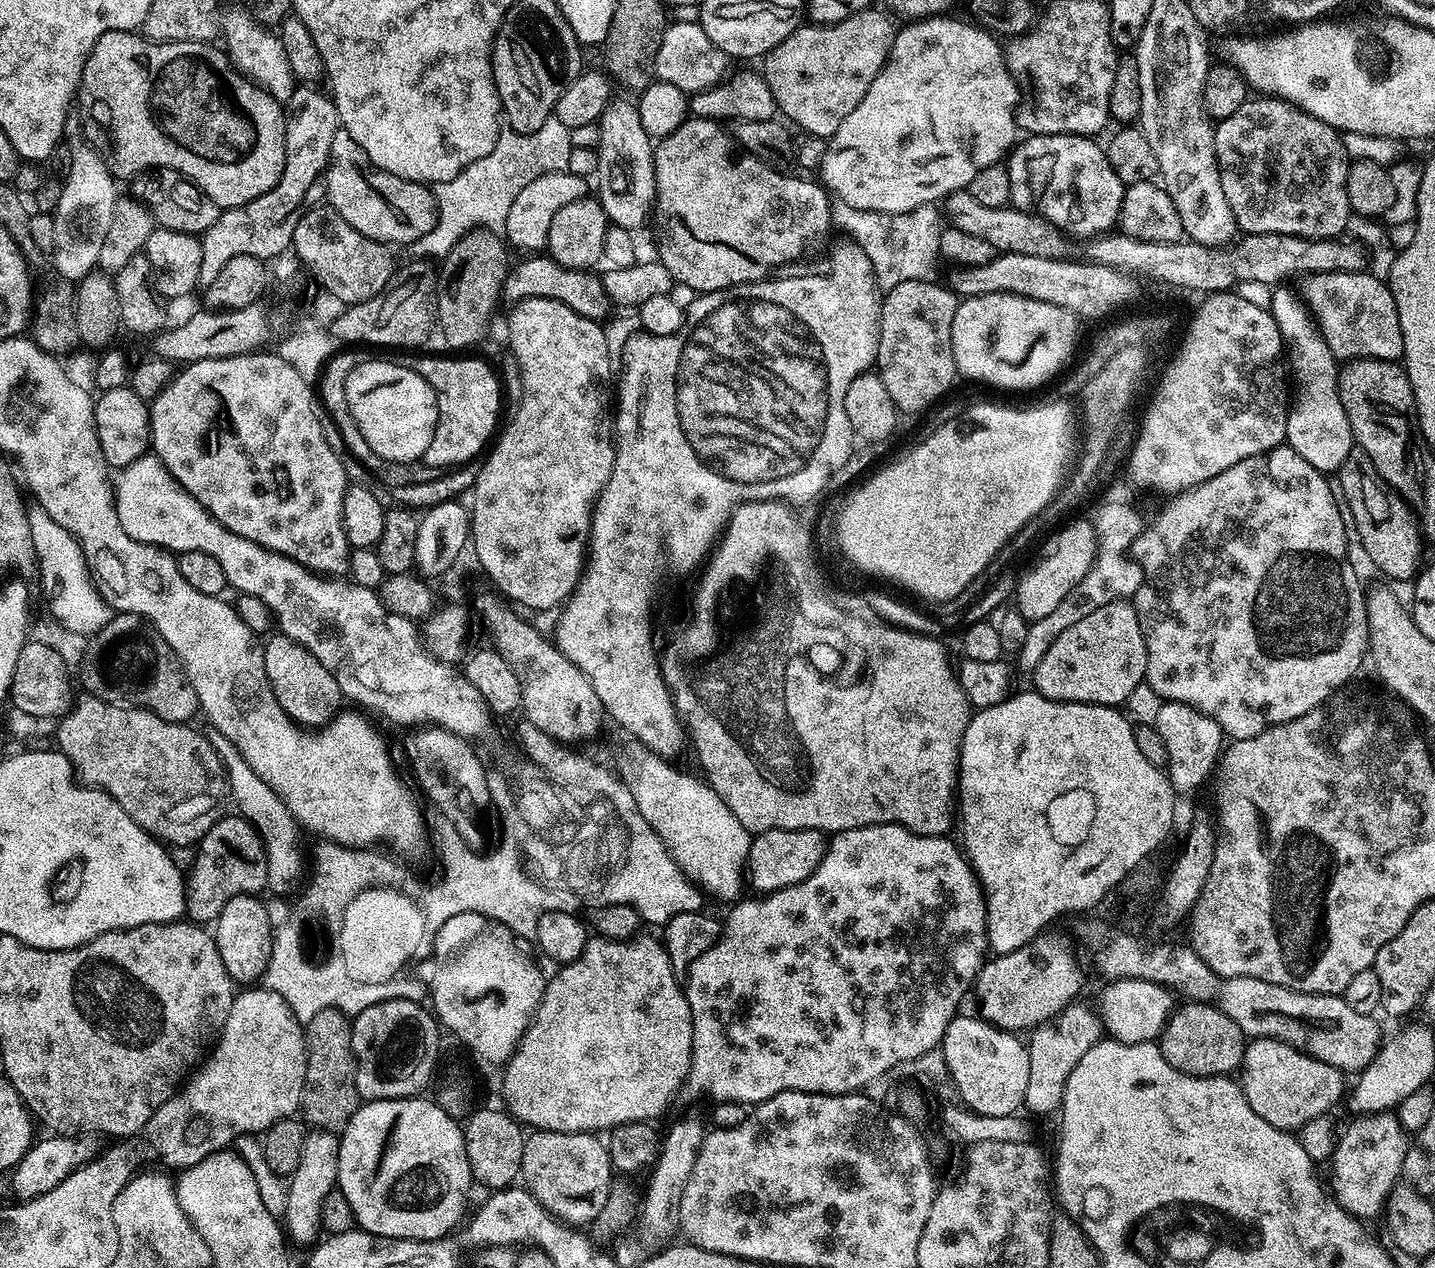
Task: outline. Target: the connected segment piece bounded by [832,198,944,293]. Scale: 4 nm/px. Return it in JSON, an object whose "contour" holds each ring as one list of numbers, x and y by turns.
{"contour":[[834,198,832,200,832,222,837,229,844,230,853,239,851,241,871,263,877,289,887,293,903,282,929,279,933,275,931,272,934,260,939,257,941,234,944,229,941,213,939,216,937,210,938,208,933,204,923,204,912,211,892,215,884,211,858,210,842,199]]}

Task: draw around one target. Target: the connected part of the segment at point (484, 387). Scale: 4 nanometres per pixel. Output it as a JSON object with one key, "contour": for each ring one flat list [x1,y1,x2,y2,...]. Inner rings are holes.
{"contour":[[472,354,461,355,464,356,461,360,439,360,436,356,412,356,406,360,410,370,426,378,438,402,434,438,430,438,430,446,426,446,426,454,422,458,423,463,436,468,432,470,451,470,475,461,489,447,501,423,500,380,486,361,475,360,468,355]]}

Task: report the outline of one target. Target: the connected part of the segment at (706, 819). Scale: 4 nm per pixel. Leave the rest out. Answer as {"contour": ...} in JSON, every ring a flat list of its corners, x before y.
{"contour":[[627,739,614,760,614,772,635,799,646,822,657,832,671,858,707,895,735,901,744,886,743,874,752,834,701,779,678,770,640,740]]}

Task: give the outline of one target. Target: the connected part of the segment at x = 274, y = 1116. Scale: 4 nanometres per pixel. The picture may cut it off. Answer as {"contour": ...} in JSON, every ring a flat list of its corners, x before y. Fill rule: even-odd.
{"contour":[[259,991,237,995,226,1026,220,1031,220,1039,210,1055,189,1075,176,1095,158,1106,150,1118,146,1129,148,1145,158,1160,160,1156,162,1163,175,1170,193,1168,210,1154,225,1151,231,1140,233,1143,241,1136,263,1134,274,1122,295,1117,301,1111,308,1061,305,1029,292,1017,292,1008,283,995]]}

